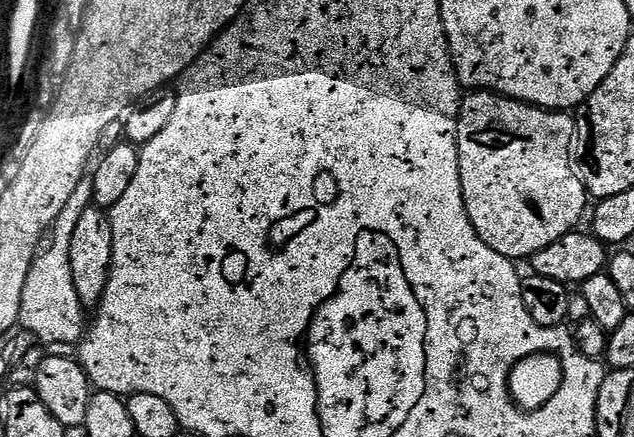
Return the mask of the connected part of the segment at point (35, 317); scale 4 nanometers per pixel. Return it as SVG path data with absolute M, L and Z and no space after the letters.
M85 180L77 184L77 192L73 192L69 204L65 204L61 216L53 227L55 243L47 251L44 249L41 256L36 257L25 280L18 325L33 333L40 343L48 342L49 345L55 346L51 348L71 345L74 347L85 334L85 325L83 326L85 308L73 284L73 268L69 268L69 244L73 240L73 228L77 228L77 220L81 220L81 212L85 212L85 208L92 205L92 202L90 181Z

